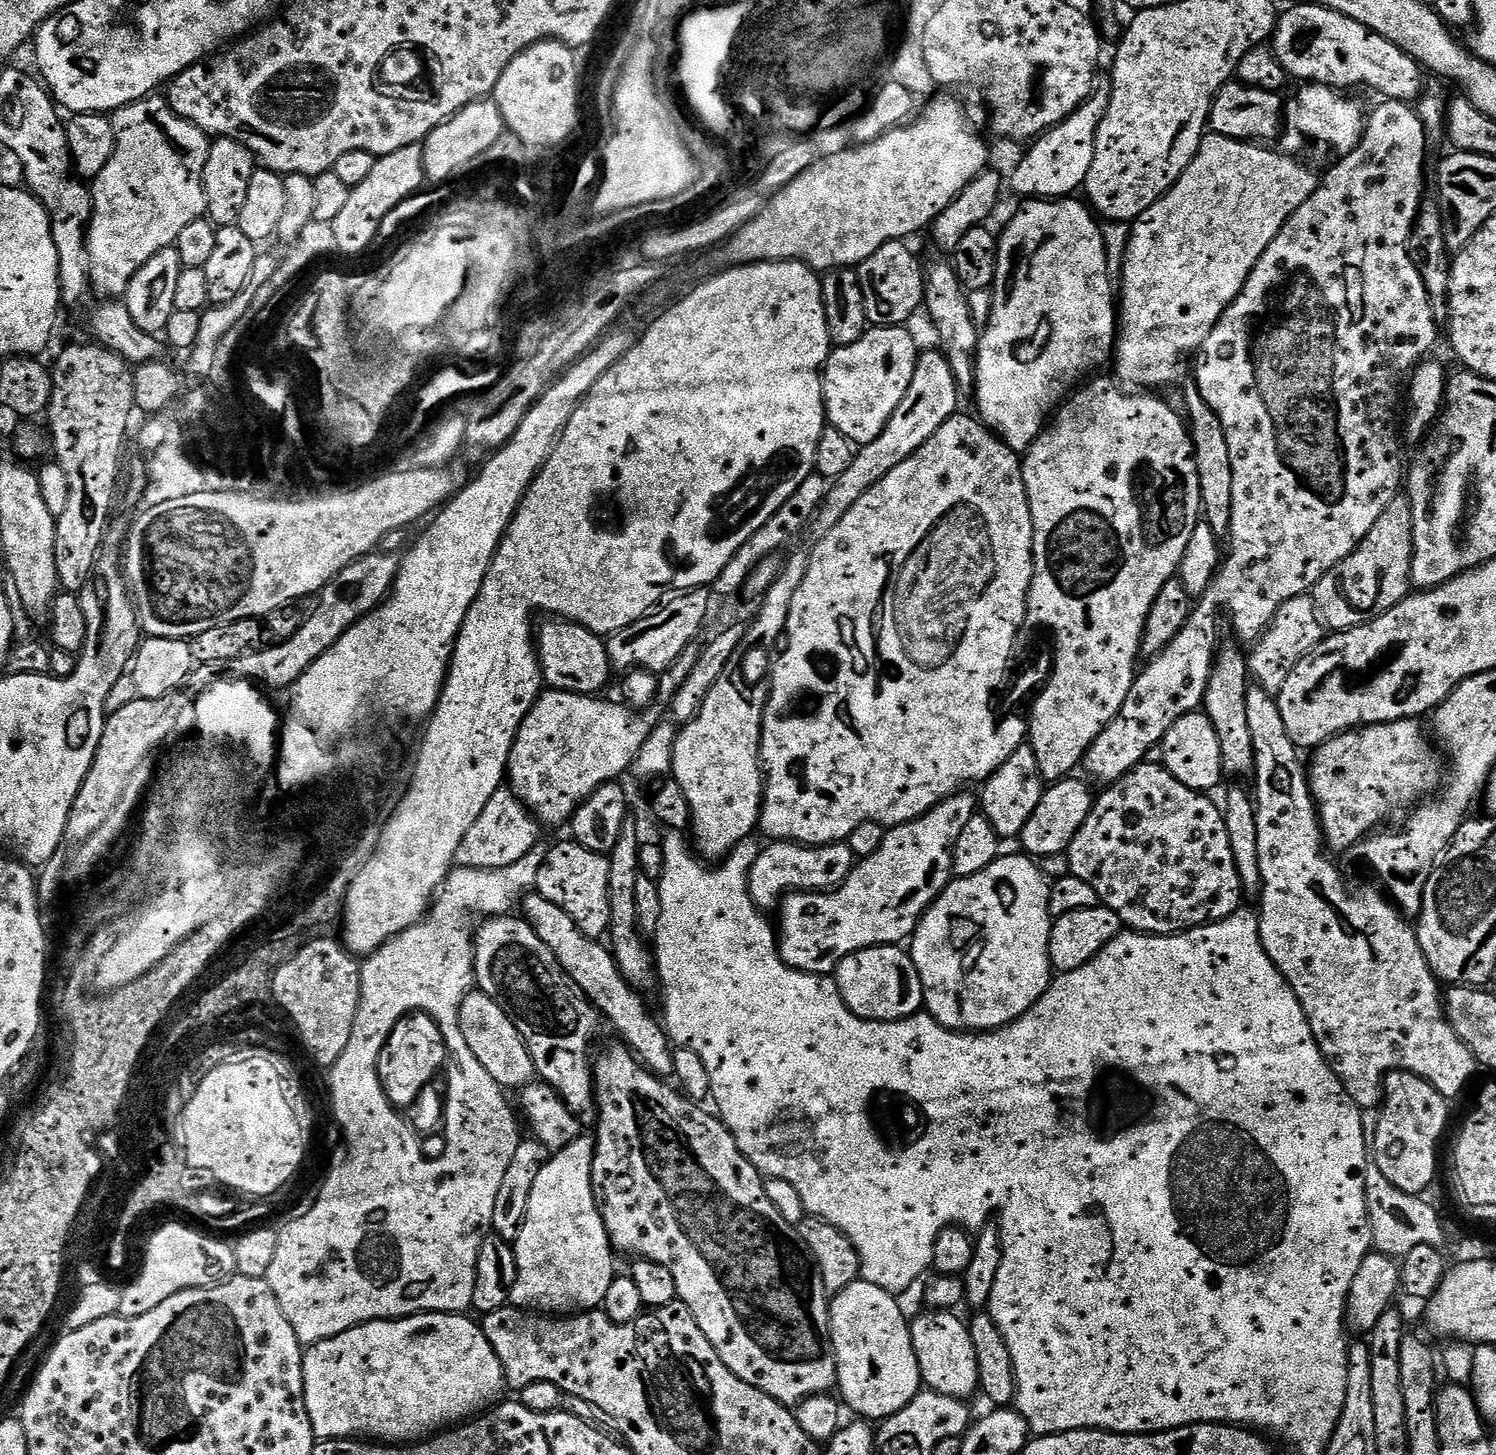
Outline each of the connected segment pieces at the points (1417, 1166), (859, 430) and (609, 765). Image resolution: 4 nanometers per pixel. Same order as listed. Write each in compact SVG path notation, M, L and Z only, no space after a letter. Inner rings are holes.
M1393 1070L1384 1077L1376 1129L1370 1132L1370 1156L1382 1177L1398 1191L1419 1197L1435 1182L1436 1147L1448 1124L1448 1104L1434 1086L1414 1074Z
M904 326L869 327L858 342L833 347L824 363L824 415L831 427L837 428L853 445L874 442L890 422L898 402L906 398L914 378L918 355L914 339Z
M541 691L536 705L526 714L514 738L508 759L506 784L541 825L567 825L576 813L577 806L590 793L603 784L619 781L620 775L631 769L638 750L642 750L642 742L646 742L653 728L661 723L662 716L652 712L656 710L640 711L624 702L611 704L608 700L600 699L604 698L580 696L576 692Z

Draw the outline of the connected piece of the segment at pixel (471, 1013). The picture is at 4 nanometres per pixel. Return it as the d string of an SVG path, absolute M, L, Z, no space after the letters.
M479 990L468 992L460 1007L460 1025L466 1038L466 1046L474 1050L474 1058L482 1062L486 1074L490 1074L490 1078L494 1078L494 1082L498 1082L501 1088L523 1090L537 1079L536 1067L528 1053L528 1045L525 1044L522 1034L518 1034L506 1010L502 1010L502 1006L498 1006L492 996Z

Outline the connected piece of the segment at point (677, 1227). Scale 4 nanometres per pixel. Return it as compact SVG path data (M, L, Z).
M616 1042L613 1048L608 1048L601 1056L599 1053L599 1055L595 1057L594 1087L596 1090L596 1107L598 1109L598 1121L600 1120L600 1125L597 1126L596 1132L594 1131L594 1147L592 1149L592 1189L594 1190L596 1205L602 1214L602 1222L606 1226L613 1249L615 1249L617 1253L625 1252L628 1258L639 1258L641 1260L649 1260L650 1262L658 1262L658 1266L666 1266L666 1270L670 1270L670 1274L674 1278L677 1297L690 1310L690 1314L694 1314L694 1322L698 1322L702 1334L706 1334L706 1338L710 1338L710 1346L714 1346L714 1350L718 1350L718 1358L722 1358L722 1362L726 1362L728 1369L734 1374L738 1374L738 1378L742 1378L742 1382L746 1382L750 1386L762 1390L762 1394L770 1394L770 1398L774 1398L779 1404L786 1404L789 1406L799 1406L800 1403L811 1396L823 1396L831 1393L833 1389L836 1388L836 1359L834 1358L832 1335L830 1334L830 1318L828 1317L830 1297L828 1291L822 1286L820 1273L814 1270L812 1256L808 1252L807 1246L802 1242L799 1227L790 1222L786 1222L786 1218L782 1218L782 1214L778 1214L778 1210L774 1210L774 1202L770 1202L770 1198L766 1198L766 1190L764 1189L765 1177L761 1176L760 1171L745 1158L742 1154L742 1150L738 1150L738 1142L734 1142L734 1134L730 1134L730 1130L725 1126L719 1115L712 1113L711 1116L711 1114L704 1109L704 1106L693 1102L688 1096L677 1091L675 1087L672 1089L671 1086L668 1085L668 1082L665 1082L661 1077L649 1071L644 1064L636 1059L632 1049L623 1042Z

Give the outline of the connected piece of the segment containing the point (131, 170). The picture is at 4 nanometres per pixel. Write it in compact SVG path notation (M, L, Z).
M153 94L143 100L135 100L133 104L128 104L125 108L118 108L115 112L111 113L110 119L112 121L112 129L116 135L116 149L112 151L110 162L106 162L104 169L94 177L90 184L92 221L88 224L88 278L94 292L104 296L100 298L123 297L128 291L128 285L131 284L136 276L136 271L142 266L146 266L146 262L150 262L150 258L154 258L158 253L165 252L167 248L173 247L178 234L182 234L182 229L190 226L190 222L199 220L205 215L204 167L206 166L210 143L210 137L202 129L176 115L168 105L167 99L160 94Z

